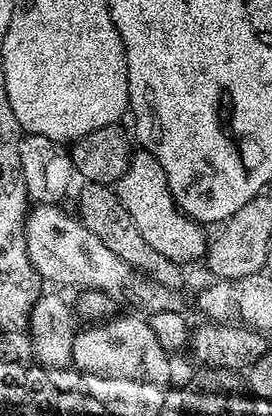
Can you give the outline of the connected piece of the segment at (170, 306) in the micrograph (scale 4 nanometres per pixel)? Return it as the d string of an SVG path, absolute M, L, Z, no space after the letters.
M34 204L30 211L27 214L27 221L26 221L26 249L29 253L30 261L32 265L34 265L34 269L40 276L44 278L46 282L57 283L59 287L65 287L61 285L67 285L69 287L79 287L78 289L84 289L84 290L93 290L93 291L99 291L105 293L108 297L110 297L112 300L116 302L116 304L119 304L120 306L127 305L130 310L133 310L134 312L143 314L143 315L150 315L153 312L184 312L186 310L186 303L187 299L186 296L176 288L169 288L165 285L161 285L160 282L153 281L147 274L141 273L139 270L135 270L132 268L131 265L126 264L124 260L121 259L117 255L117 253L110 252L108 248L92 232L89 231L89 229L85 228L83 223L78 220L76 216L71 216L67 213L65 213L63 210L61 210L60 206L57 205L49 205L49 204Z

